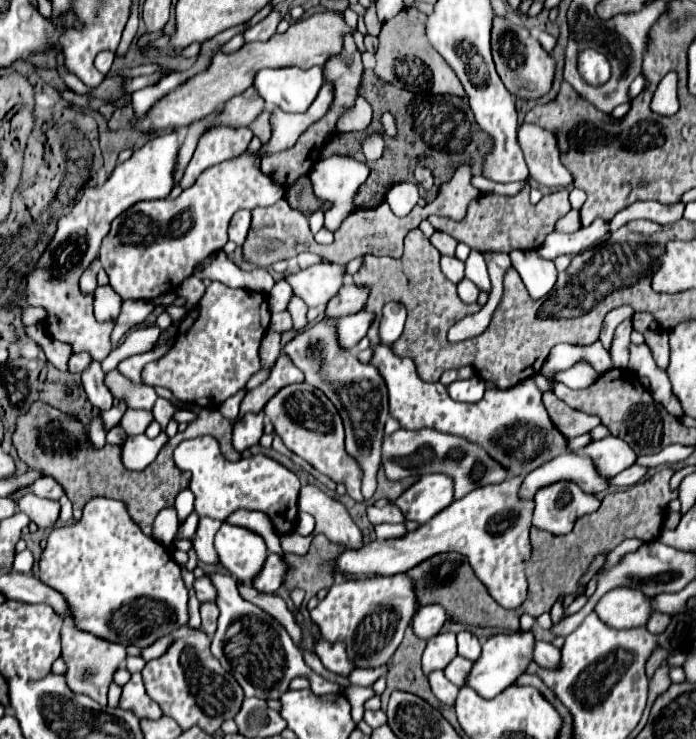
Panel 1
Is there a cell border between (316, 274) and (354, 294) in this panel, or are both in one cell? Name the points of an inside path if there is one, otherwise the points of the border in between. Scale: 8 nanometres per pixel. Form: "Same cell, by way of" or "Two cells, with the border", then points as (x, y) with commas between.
Two cells, with the border (323, 310), (326, 308), (327, 303), (339, 292), (339, 289), (345, 283)

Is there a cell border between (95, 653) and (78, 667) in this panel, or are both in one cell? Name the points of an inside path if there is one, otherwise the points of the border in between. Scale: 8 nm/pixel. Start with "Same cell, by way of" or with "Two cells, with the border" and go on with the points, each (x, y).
Same cell, by way of (86, 662)

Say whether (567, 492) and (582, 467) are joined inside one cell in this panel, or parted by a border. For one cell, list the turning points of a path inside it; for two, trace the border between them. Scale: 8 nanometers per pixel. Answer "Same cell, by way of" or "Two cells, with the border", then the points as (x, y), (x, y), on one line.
Two cells, with the border (533, 501), (535, 493), (541, 487), (551, 486), (551, 483), (562, 481), (575, 482), (583, 491), (595, 494)

